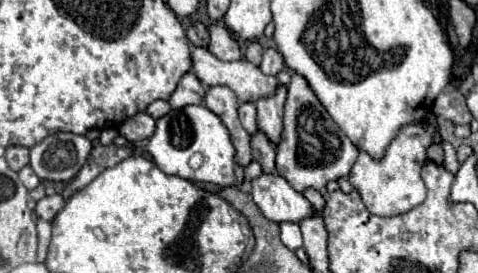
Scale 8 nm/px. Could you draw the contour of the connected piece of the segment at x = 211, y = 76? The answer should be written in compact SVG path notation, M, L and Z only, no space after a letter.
M197 46L191 52L193 74L205 84L229 86L241 102L255 102L261 96L269 96L275 92L277 78L261 72L259 66L247 62L245 58L235 62L223 62L211 54L209 48Z

